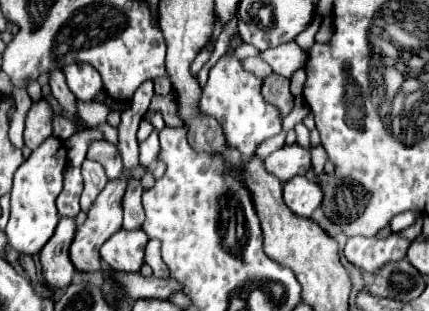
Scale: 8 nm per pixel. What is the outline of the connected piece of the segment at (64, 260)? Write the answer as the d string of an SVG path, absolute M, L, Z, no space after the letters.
M62 217L58 229L54 231L54 237L50 239L50 245L46 245L46 249L42 249L40 253L44 285L52 291L66 289L76 273L68 255L70 243L74 239L74 231L76 231L74 219Z

